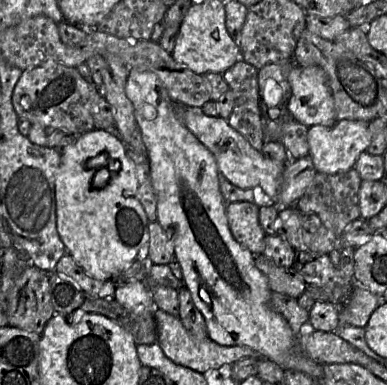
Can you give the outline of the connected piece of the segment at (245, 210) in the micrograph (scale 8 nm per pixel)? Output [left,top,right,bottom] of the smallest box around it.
[225,202,266,256]

